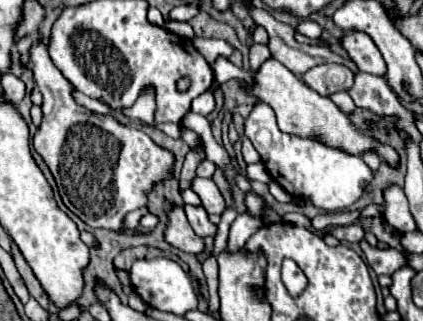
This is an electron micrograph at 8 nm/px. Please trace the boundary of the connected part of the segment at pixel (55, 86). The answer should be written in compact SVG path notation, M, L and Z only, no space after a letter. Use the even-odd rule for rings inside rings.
M35 43L29 51L29 61L37 89L43 95L43 123L33 137L33 147L51 169L63 203L89 227L115 233L125 231L125 215L145 207L147 193L157 183L173 177L175 155L153 143L147 133L121 125L115 117L99 117L77 105L71 97L69 81L49 59L47 45ZM91 205L95 205L93 215L89 211Z

